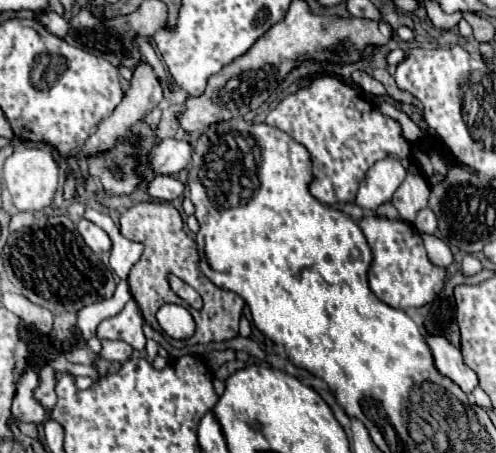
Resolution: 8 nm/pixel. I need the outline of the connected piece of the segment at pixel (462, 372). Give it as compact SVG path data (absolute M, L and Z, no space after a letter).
M427 336L427 344L433 352L437 370L451 378L465 394L471 394L471 390L479 384L477 374L463 362L461 350L453 346L445 336Z

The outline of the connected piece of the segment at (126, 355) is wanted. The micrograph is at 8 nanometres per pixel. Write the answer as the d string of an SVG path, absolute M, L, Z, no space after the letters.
M103 340L103 352L101 356L107 358L107 360L117 360L117 362L125 362L131 358L133 354L133 348L123 342L123 340Z

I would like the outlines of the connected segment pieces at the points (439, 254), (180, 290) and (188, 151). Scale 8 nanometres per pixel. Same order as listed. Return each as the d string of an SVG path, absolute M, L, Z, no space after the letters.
M423 234L423 242L425 242L425 250L427 250L431 264L435 264L439 268L449 268L453 264L453 254L443 240L429 236L429 234Z
M169 276L169 284L171 284L173 292L175 292L179 298L183 298L185 302L189 302L195 310L201 308L201 296L199 296L189 284L185 284L183 280L179 280L179 278L175 278L175 276Z
M167 138L161 140L153 150L153 168L157 174L177 174L191 162L193 146L187 140Z

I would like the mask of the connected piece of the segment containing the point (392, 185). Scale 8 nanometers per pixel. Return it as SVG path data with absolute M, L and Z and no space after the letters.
M387 156L385 160L375 162L369 168L367 176L363 178L355 202L361 208L377 210L377 206L391 200L393 192L399 188L399 184L405 180L405 176L407 176L407 170L399 158Z

